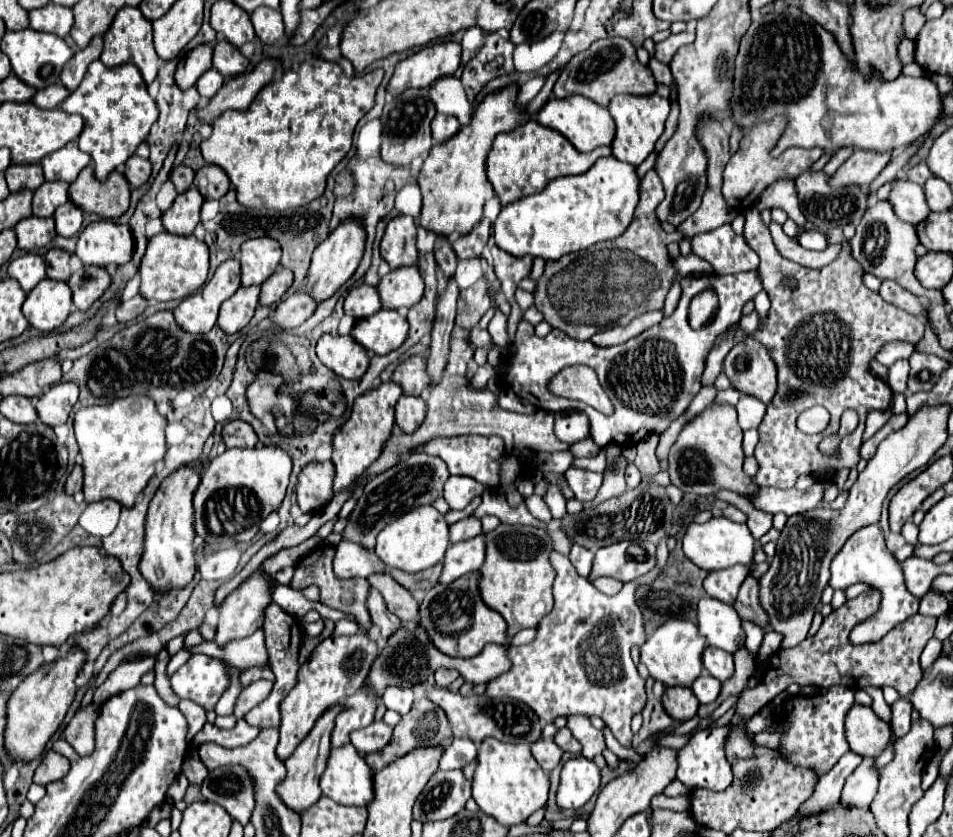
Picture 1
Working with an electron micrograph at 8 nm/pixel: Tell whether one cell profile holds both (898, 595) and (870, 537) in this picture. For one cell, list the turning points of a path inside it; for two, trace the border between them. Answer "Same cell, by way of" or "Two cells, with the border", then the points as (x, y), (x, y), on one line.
Same cell, by way of (896, 595)

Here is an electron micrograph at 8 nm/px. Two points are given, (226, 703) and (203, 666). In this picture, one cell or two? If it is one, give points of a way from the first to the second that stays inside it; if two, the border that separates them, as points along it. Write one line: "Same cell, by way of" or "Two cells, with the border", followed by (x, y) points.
Two cells, with the border (214, 710), (216, 703), (229, 685), (227, 668), (225, 668), (222, 661)

